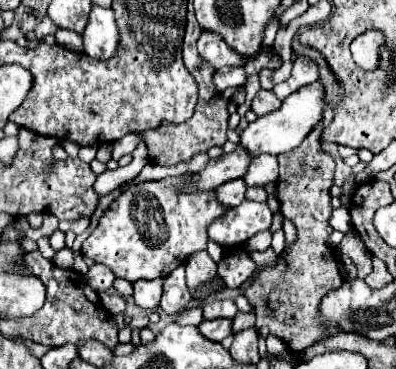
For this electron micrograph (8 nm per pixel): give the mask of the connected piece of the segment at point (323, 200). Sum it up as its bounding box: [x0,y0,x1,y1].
[244,120,344,352]

